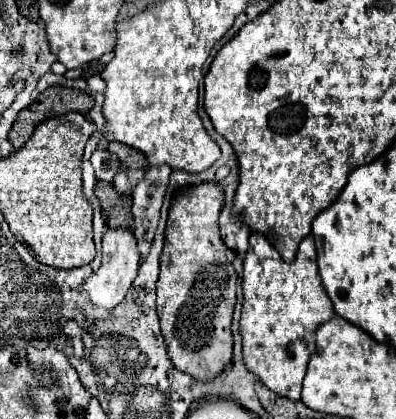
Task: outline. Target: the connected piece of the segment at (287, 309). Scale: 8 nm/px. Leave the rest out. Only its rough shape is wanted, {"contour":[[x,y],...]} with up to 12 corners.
{"contour":[[252,233],[244,365],[298,401],[314,331],[334,317],[314,237],[286,263]]}

